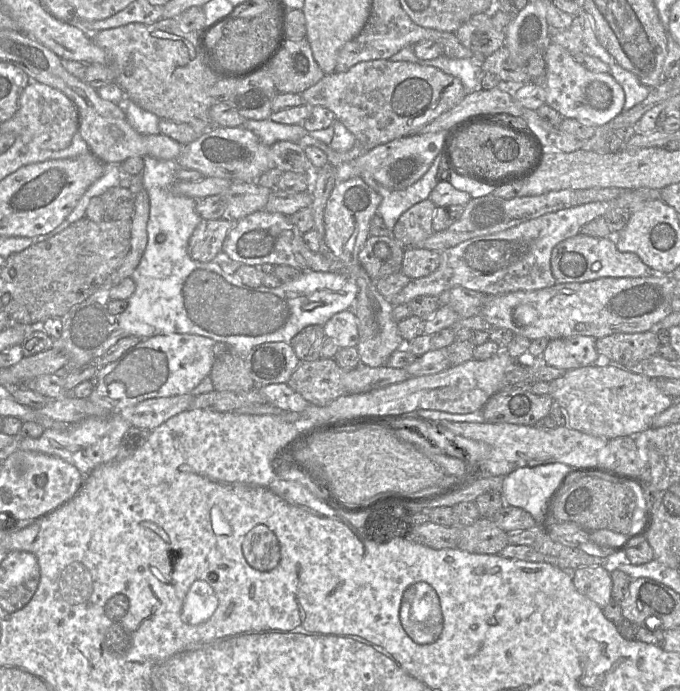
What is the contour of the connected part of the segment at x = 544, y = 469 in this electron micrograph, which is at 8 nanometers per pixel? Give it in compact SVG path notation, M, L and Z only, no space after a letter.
M564 463L518 468L504 477L501 495L505 504L527 511L539 523L545 501L569 470Z

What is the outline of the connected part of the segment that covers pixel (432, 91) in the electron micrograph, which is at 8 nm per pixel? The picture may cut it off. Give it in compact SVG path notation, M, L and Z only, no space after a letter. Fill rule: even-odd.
M389 59L359 62L345 72L325 74L319 82L301 93L303 99L312 107L322 106L329 109L365 150L420 133L425 125L459 104L466 94L458 78L437 68L406 61L393 62Z

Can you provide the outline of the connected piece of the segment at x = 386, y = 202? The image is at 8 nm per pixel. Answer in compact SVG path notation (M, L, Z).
M439 154L419 180L400 190L384 187L375 181L371 175L361 175L361 178L382 197L377 213L384 220L387 228L391 231L391 235L397 220L406 210L429 198L431 191L438 182L440 163L441 155Z

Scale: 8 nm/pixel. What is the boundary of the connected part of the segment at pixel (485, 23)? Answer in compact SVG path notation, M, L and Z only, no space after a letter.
M486 12L470 17L457 29L455 36L463 46L485 58L505 44L505 31L496 28Z

